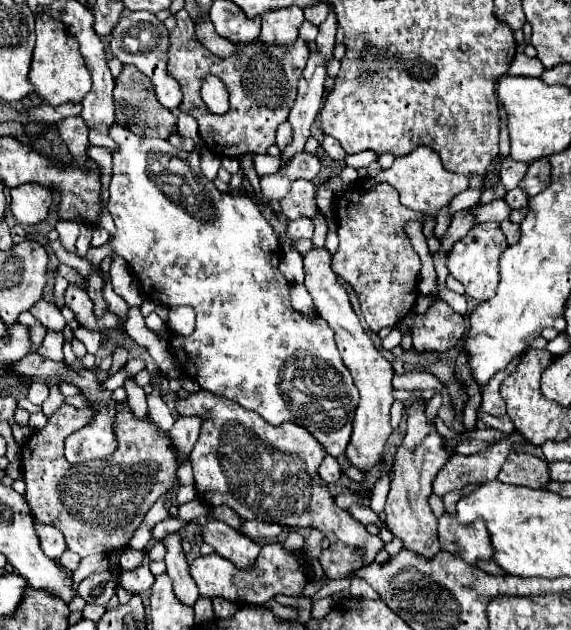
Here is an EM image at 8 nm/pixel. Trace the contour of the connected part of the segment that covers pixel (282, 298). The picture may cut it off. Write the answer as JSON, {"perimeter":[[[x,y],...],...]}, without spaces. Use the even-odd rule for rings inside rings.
{"perimeter":[[[119,123],[111,125],[111,137],[117,145],[117,149],[113,151],[113,173],[111,173],[111,185],[109,185],[109,203],[107,209],[117,225],[117,235],[113,241],[105,243],[101,247],[90,247],[87,252],[86,259],[93,265],[100,266],[102,260],[113,253],[119,253],[121,257],[127,259],[127,263],[131,265],[143,295],[149,301],[167,305],[167,307],[179,307],[179,305],[189,305],[195,309],[197,313],[197,327],[193,331],[193,335],[189,337],[172,336],[169,339],[169,345],[173,347],[173,353],[185,373],[185,377],[195,379],[201,389],[211,391],[219,397],[231,399],[235,403],[239,403],[241,407],[259,413],[265,421],[269,421],[271,425],[281,425],[285,421],[293,421],[299,423],[301,427],[305,427],[321,445],[323,449],[333,455],[339,457],[345,453],[347,449],[347,433],[353,429],[353,413],[357,409],[357,387],[353,385],[351,373],[347,371],[347,367],[341,361],[341,355],[335,347],[333,341],[333,331],[331,327],[317,315],[317,317],[307,317],[299,311],[295,311],[291,307],[291,297],[289,297],[289,287],[291,283],[279,273],[277,265],[279,265],[279,241],[277,235],[273,233],[273,227],[267,223],[267,219],[263,217],[263,213],[259,211],[259,207],[255,205],[255,201],[247,195],[247,193],[239,193],[239,191],[229,191],[223,193],[219,191],[211,179],[207,179],[201,171],[201,155],[205,149],[205,143],[201,143],[199,147],[195,147],[193,151],[179,151],[175,149],[167,139],[153,139],[153,137],[145,137],[145,135],[135,135],[133,131],[129,131],[127,127],[121,127]]]}

